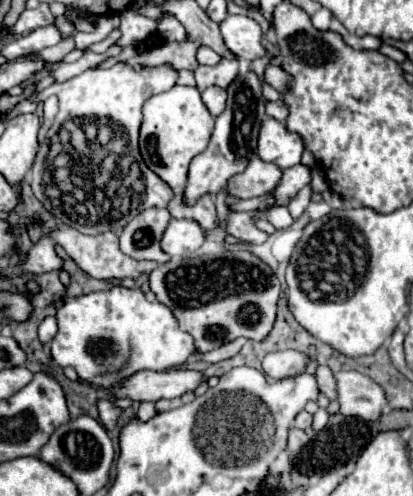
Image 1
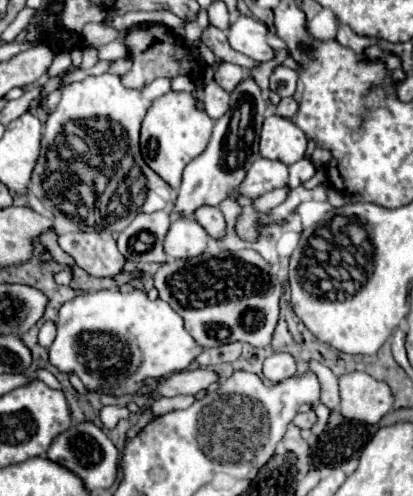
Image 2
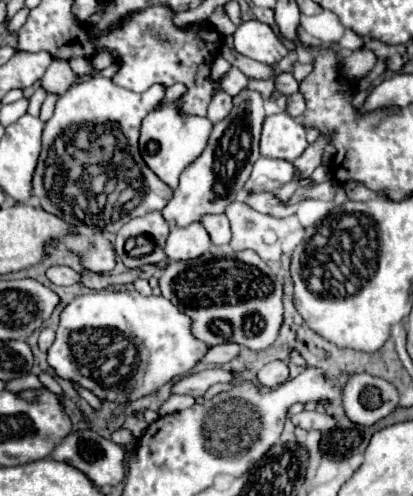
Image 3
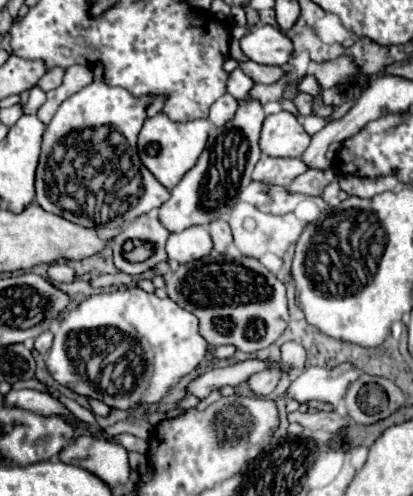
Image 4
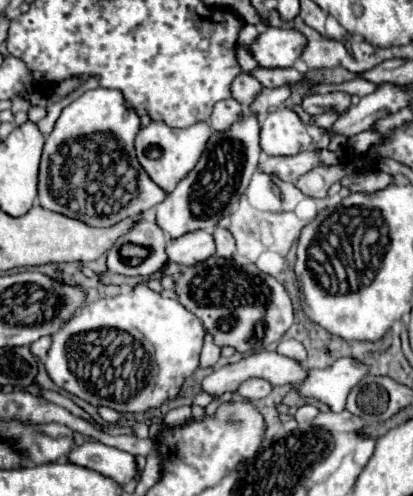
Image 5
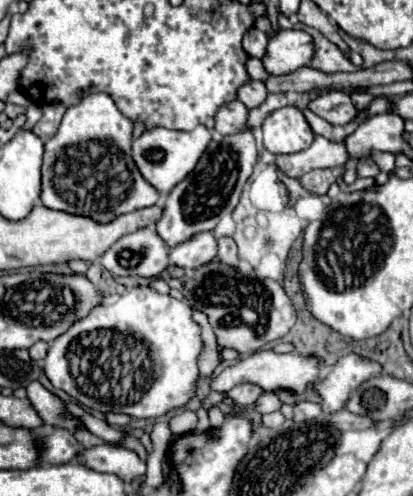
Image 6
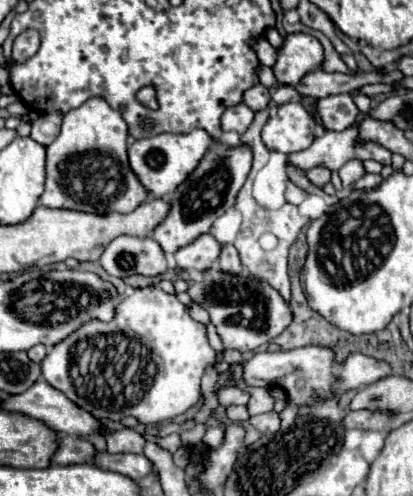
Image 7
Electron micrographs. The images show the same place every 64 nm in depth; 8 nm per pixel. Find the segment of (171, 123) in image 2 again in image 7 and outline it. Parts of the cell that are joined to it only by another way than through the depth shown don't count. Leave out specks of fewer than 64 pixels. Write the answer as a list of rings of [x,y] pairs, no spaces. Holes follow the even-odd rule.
[[[200,128],[192,130],[190,134],[156,134],[152,138],[136,140],[128,148],[128,160],[130,160],[130,168],[134,170],[142,186],[154,198],[162,198],[174,192],[194,172],[194,168],[206,154],[208,146],[210,146],[210,136]]]

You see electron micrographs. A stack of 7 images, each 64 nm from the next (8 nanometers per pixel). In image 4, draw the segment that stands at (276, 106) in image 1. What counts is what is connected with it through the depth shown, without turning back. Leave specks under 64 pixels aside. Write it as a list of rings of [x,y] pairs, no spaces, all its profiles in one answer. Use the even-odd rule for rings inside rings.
[[[300,92],[300,94],[294,98],[294,104],[298,106],[298,110],[300,110],[302,116],[310,116],[310,114],[312,114],[312,106],[314,106],[314,98],[312,98],[310,94]]]

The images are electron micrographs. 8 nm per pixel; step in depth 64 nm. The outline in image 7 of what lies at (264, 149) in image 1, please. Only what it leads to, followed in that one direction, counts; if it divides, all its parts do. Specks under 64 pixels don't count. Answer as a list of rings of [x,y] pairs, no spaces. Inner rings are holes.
[[[288,102],[278,108],[278,114],[268,120],[262,130],[262,142],[276,152],[300,152],[316,138],[316,118],[300,104]]]

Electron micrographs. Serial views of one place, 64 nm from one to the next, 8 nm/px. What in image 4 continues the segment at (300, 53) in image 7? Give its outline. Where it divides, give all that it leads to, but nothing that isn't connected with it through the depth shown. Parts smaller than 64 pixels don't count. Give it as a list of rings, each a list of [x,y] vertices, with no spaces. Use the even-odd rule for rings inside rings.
[[[268,24],[252,26],[250,34],[240,40],[240,48],[252,62],[266,66],[286,66],[294,56],[292,40]]]

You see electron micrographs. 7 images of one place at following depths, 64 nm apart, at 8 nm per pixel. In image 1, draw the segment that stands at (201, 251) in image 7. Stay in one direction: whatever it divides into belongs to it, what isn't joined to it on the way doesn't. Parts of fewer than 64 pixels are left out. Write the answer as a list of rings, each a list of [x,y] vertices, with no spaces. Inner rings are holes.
[[[172,218],[164,238],[162,238],[162,250],[170,256],[188,256],[196,252],[206,240],[204,230],[196,220],[176,220]]]

